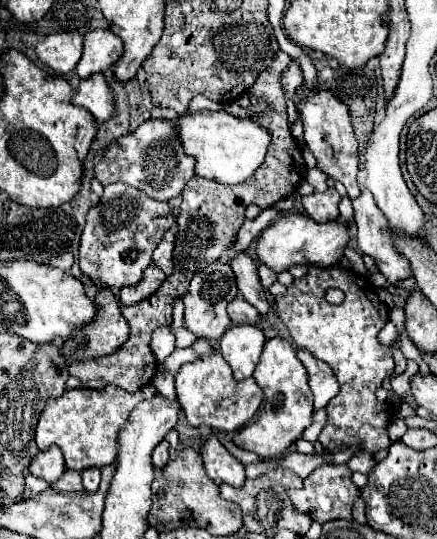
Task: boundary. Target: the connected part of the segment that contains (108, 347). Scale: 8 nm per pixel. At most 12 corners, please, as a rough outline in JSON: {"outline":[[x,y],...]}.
{"outline":[[113,291],[95,295],[93,323],[63,345],[65,359],[115,353],[129,325]]}

